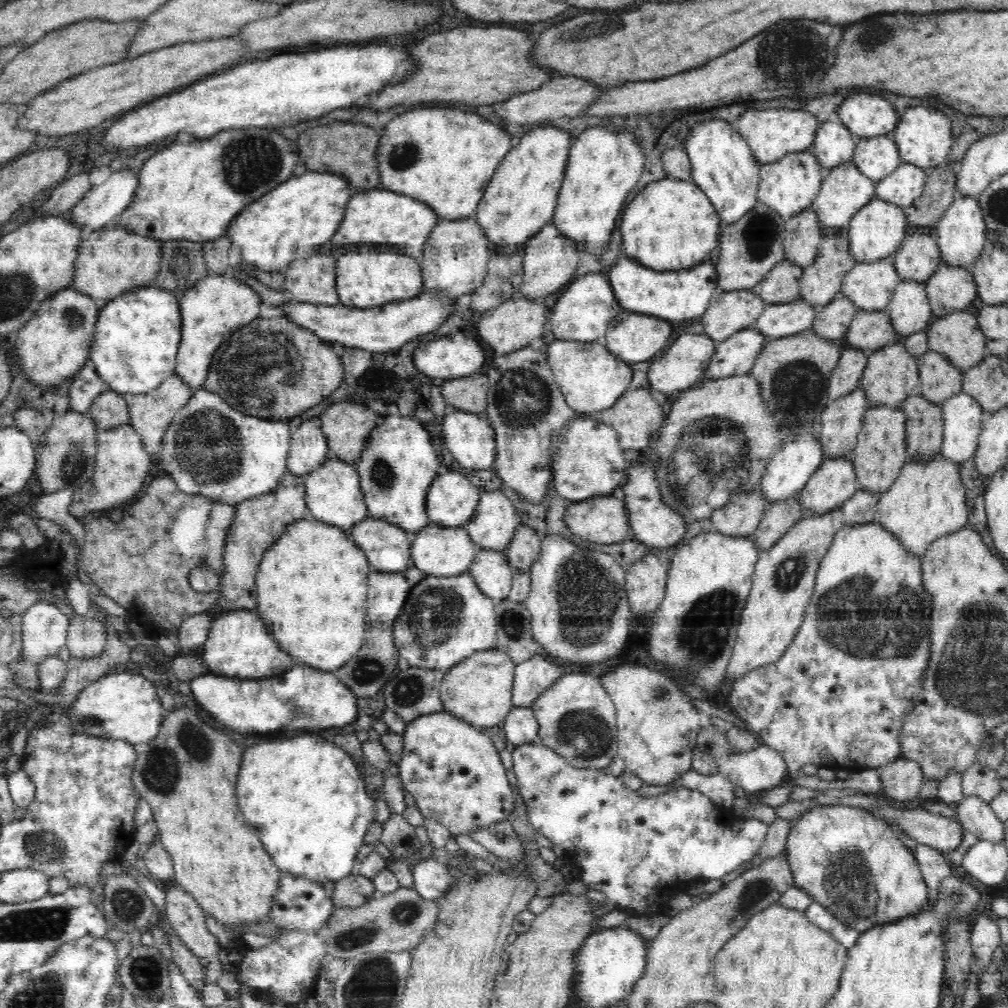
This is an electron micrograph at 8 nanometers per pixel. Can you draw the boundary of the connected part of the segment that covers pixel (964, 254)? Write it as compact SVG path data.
M957 195L948 210L935 222L934 234L937 236L942 263L962 268L975 262L981 256L986 240L986 223L977 197Z

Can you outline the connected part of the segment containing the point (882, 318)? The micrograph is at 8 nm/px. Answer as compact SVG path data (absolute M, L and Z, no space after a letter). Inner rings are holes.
M857 310L845 335L850 347L862 349L866 353L885 347L886 344L904 343L907 337L894 329L886 310Z

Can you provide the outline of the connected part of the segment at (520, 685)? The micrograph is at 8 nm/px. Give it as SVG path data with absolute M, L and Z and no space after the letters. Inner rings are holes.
M536 655L515 665L512 702L514 707L531 707L532 703L564 674L564 668L548 656Z

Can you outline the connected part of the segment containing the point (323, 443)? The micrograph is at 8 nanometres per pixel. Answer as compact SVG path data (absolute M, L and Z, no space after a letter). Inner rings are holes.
M318 418L306 420L293 429L287 470L302 478L327 461L328 441Z

